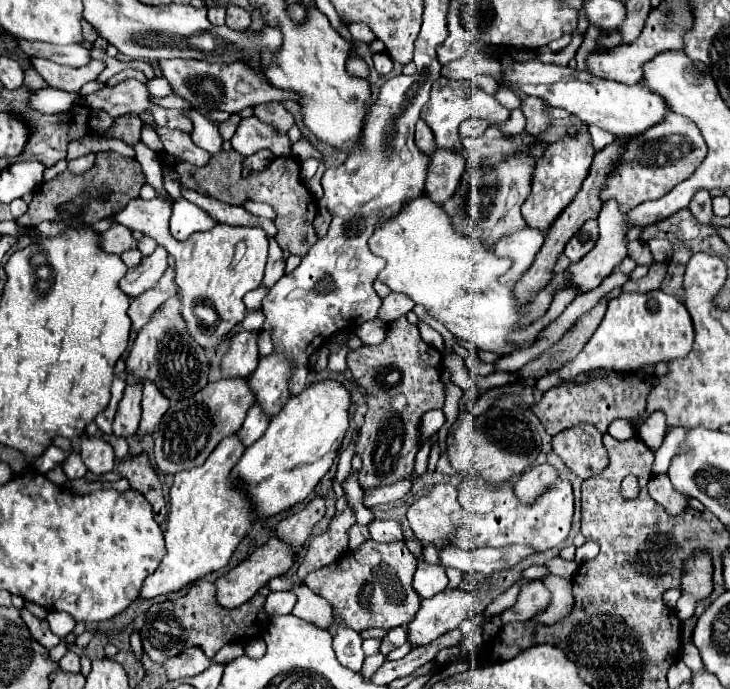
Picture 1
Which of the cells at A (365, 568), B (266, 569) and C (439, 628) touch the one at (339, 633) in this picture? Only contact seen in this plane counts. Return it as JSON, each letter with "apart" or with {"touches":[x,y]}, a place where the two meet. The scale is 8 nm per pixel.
{"A":{"touches":[348,625]},"B":"apart","C":"apart"}

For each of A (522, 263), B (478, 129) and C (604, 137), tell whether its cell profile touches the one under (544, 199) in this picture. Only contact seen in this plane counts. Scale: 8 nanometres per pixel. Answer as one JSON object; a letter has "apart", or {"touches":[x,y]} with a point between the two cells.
{"A":{"touches":[535,227]},"B":"apart","C":{"touches":[591,139]}}

